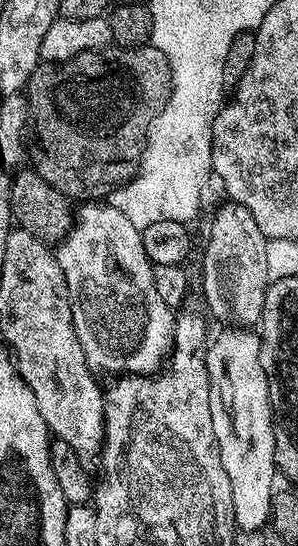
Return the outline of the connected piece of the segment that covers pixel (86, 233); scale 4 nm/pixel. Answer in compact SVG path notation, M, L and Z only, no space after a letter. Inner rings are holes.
M86 203L77 210L74 226L66 232L61 241L57 242L56 252L60 263L60 271L64 271L64 283L72 307L72 323L76 327L76 339L80 339L80 347L84 347L84 359L91 371L98 375L101 375L101 373L110 373L109 375L149 375L163 368L164 362L170 356L170 350L174 347L174 319L176 313L175 310L168 307L168 303L164 303L160 299L160 294L156 291L154 266L151 265L148 255L144 251L141 229L137 229L124 214L116 211L116 207L112 204Z

